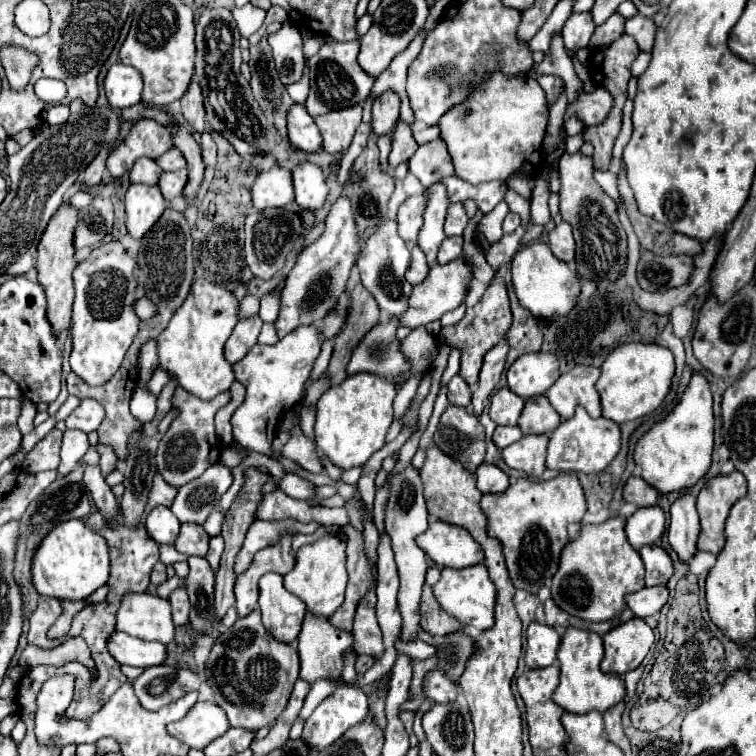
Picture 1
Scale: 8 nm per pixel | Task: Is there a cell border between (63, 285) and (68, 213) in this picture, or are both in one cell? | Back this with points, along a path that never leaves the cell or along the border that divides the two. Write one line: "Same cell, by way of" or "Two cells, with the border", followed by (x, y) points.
Same cell, by way of (58, 249)

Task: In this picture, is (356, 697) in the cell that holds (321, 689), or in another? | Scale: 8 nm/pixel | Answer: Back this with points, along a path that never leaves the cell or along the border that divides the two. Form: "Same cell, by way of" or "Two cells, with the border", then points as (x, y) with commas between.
Two cells, with the border (306, 721), (312, 715), (312, 712), (314, 712), (314, 710), (328, 696), (331, 696), (336, 690), (339, 690), (340, 688), (346, 688), (351, 685)

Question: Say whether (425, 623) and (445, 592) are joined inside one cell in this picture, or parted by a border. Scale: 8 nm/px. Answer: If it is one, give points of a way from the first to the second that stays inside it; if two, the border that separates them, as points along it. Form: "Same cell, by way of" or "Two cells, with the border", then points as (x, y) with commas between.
Two cells, with the border (433, 587), (436, 600), (442, 605), (442, 608), (447, 613), (455, 616), (466, 628)

